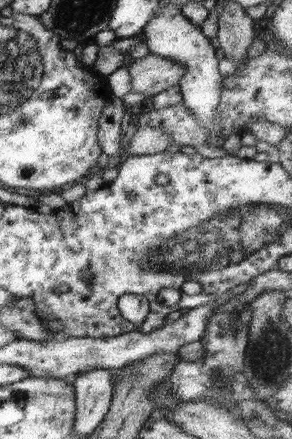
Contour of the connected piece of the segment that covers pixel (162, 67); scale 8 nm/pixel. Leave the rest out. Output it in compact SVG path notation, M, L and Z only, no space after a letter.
M151 53L141 58L129 58L126 64L133 92L143 93L146 97L161 95L165 90L179 85L185 74L185 67L177 61Z

